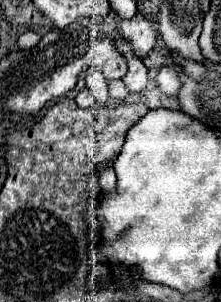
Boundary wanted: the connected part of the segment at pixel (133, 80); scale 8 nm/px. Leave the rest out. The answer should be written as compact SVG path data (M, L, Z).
M117 36L115 37L115 44L127 60L128 70L125 78L123 78L123 82L127 84L127 90L131 94L141 92L147 86L147 74L149 74L149 70L147 70L142 60L139 60L133 54L131 47L120 38L117 38Z

